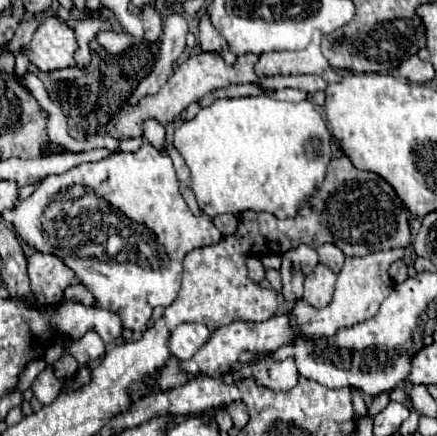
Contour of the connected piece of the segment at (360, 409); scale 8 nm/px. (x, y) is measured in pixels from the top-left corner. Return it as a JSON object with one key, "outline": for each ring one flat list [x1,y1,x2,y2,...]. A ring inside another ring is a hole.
{"outline":[[351,388,351,396,353,396,353,408,355,408,355,414,357,418,363,418,367,414,367,406,365,406,365,400,363,400,363,394,355,388]]}

